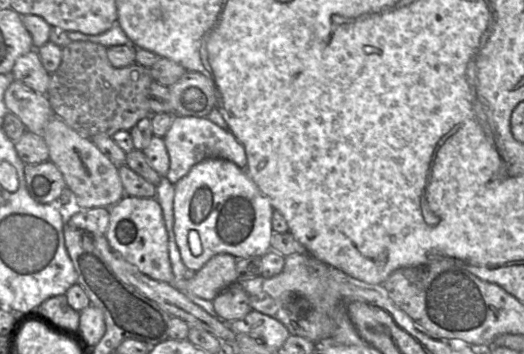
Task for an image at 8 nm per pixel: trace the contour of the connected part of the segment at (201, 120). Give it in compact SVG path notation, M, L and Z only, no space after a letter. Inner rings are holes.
M174 116L171 127L164 136L170 166L166 178L174 185L199 162L210 158L221 158L247 169L247 156L243 145L229 131L206 117Z

